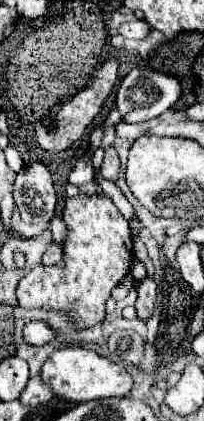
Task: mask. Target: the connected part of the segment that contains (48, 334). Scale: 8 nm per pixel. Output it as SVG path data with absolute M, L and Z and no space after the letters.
M29 320L23 328L23 340L31 346L45 346L45 344L55 342L57 338L59 338L57 330L53 330L43 320Z

